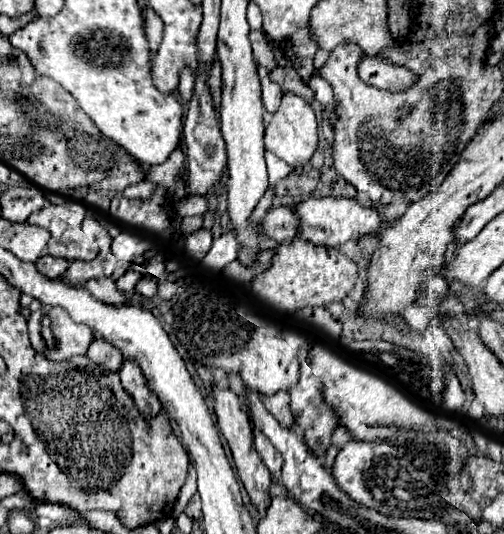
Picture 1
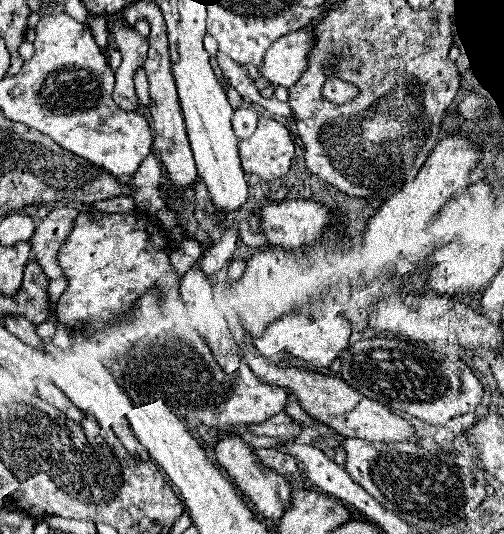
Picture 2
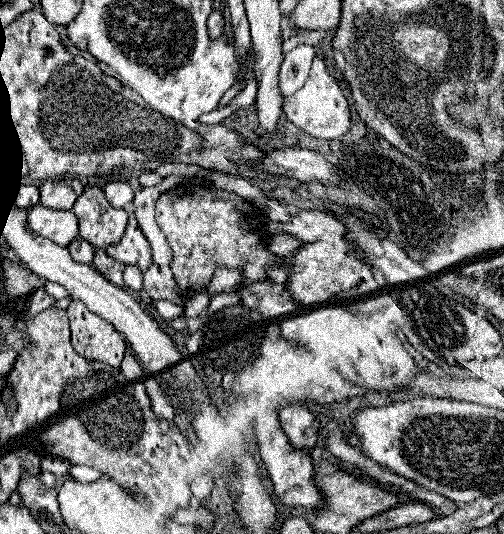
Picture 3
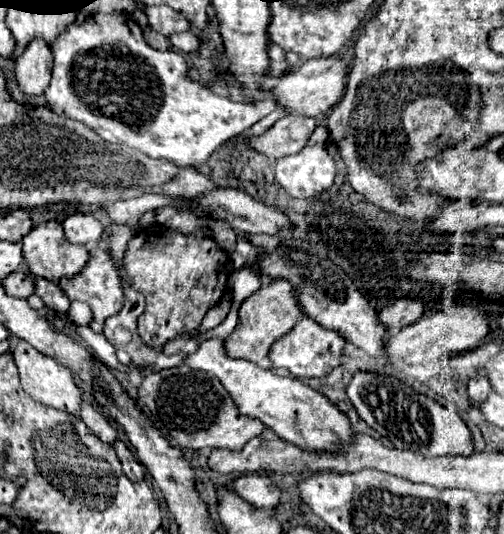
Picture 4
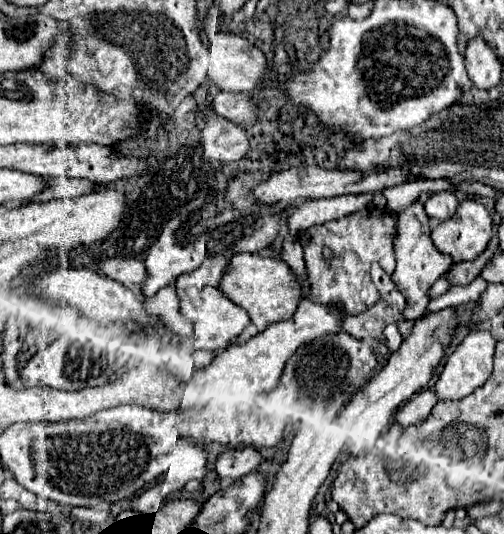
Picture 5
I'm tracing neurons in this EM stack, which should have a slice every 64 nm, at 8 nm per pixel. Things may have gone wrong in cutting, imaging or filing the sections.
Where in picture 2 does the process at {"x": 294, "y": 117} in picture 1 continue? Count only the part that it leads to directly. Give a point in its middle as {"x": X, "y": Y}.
{"x": 269, "y": 153}

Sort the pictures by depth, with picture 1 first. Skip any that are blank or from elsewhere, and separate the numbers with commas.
1, 2, 3, 4, 5

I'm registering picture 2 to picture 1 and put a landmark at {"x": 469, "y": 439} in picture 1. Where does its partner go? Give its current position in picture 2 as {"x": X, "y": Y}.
{"x": 479, "y": 470}

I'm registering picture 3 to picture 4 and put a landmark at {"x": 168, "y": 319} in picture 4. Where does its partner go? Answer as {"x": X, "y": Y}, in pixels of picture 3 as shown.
{"x": 200, "y": 262}

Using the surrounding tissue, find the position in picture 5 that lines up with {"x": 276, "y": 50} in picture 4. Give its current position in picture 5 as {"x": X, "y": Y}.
{"x": 251, "y": 17}

